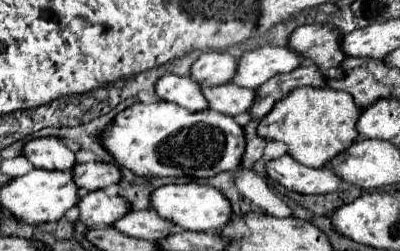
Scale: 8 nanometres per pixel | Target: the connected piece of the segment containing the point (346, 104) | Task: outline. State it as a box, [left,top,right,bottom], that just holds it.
[258,86,360,168]

